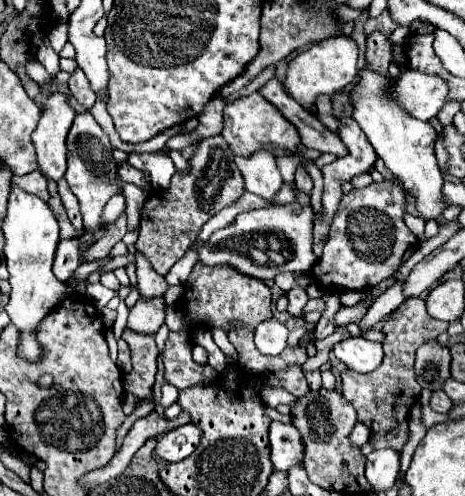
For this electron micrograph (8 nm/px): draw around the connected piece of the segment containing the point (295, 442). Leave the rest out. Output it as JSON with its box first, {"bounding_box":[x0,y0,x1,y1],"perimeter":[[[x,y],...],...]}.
{"bounding_box":[270,422,304,472],"perimeter":[[[272,422],[270,460],[274,470],[288,472],[294,466],[304,466],[304,446],[300,434],[292,424]]]}

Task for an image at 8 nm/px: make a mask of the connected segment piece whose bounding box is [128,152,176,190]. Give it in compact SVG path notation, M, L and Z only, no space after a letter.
M130 152L128 154L128 164L142 170L142 172L150 172L152 186L158 188L158 190L168 190L170 178L176 172L172 160L166 154L160 154L160 152L154 152L154 154Z

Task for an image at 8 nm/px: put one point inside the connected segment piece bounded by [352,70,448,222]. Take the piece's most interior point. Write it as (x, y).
(406, 145)

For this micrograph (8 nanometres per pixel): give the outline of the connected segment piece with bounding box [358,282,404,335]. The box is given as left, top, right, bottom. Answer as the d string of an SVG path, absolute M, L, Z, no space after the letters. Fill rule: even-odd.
M396 282L392 288L388 288L382 296L378 296L374 300L374 304L370 306L370 310L366 312L366 316L358 322L360 328L360 335L364 330L370 330L376 322L384 320L392 310L396 310L402 302L404 302L404 294L402 294L402 282Z

